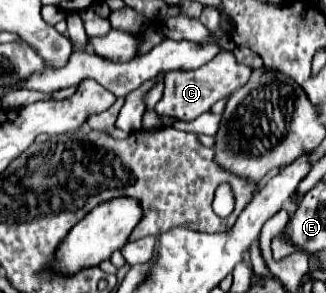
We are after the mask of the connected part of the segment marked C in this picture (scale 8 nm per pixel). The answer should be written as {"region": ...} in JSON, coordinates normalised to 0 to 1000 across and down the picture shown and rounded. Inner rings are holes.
{"region":[[[675,174],[650,208],[638,208],[632,222],[620,222],[595,242],[515,242],[503,324],[485,345],[472,379],[485,392],[521,392],[552,413],[589,413],[607,392],[632,386],[663,345],[693,338],[712,311],[742,297],[761,276],[767,249],[773,242],[755,222],[724,215],[724,201],[712,195],[706,174]]]}

